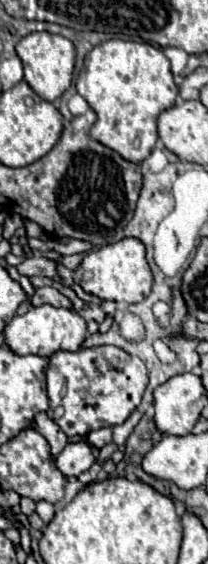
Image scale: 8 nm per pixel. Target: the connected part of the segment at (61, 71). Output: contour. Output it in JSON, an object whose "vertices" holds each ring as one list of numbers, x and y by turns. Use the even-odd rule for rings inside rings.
{"vertices":[[32,32,16,44,16,52,24,64,24,80,42,100,52,102,52,100,60,98,64,94,64,90,70,86,76,52,68,38,50,34,50,32]]}

